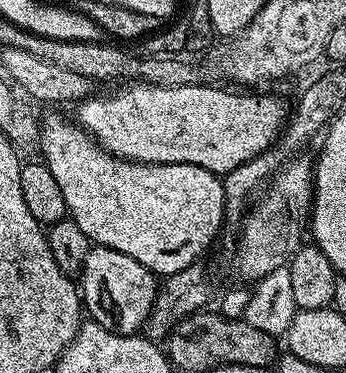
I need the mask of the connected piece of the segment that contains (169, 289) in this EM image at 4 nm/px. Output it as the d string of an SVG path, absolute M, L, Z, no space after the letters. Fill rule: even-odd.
M259 193L248 197L246 203L242 203L242 211L234 215L229 207L225 207L223 227L219 234L218 246L220 251L205 254L198 262L176 274L167 276L159 286L159 291L154 300L154 307L150 310L149 317L144 324L144 335L154 342L160 343L168 339L175 325L190 315L198 314L203 310L215 310L224 295L232 288L253 285L258 282L255 277L242 275L242 263L240 263L240 251L242 251L242 239L244 229L250 217L262 207L263 197ZM212 253L212 254L211 254Z

